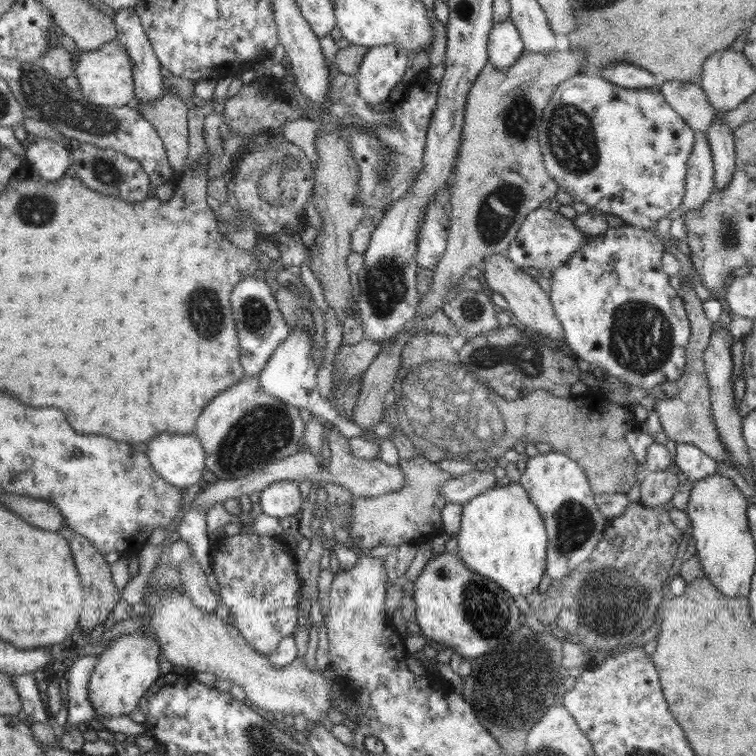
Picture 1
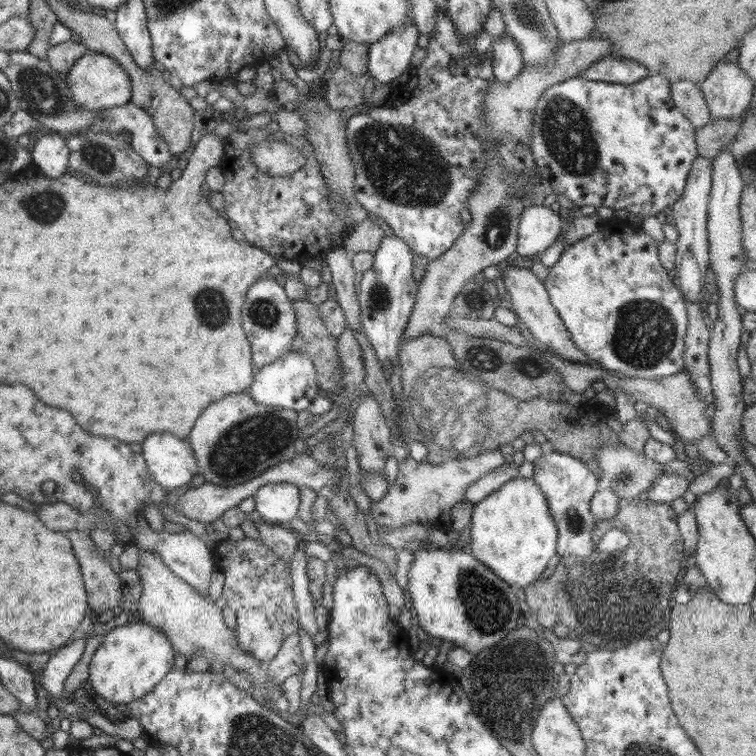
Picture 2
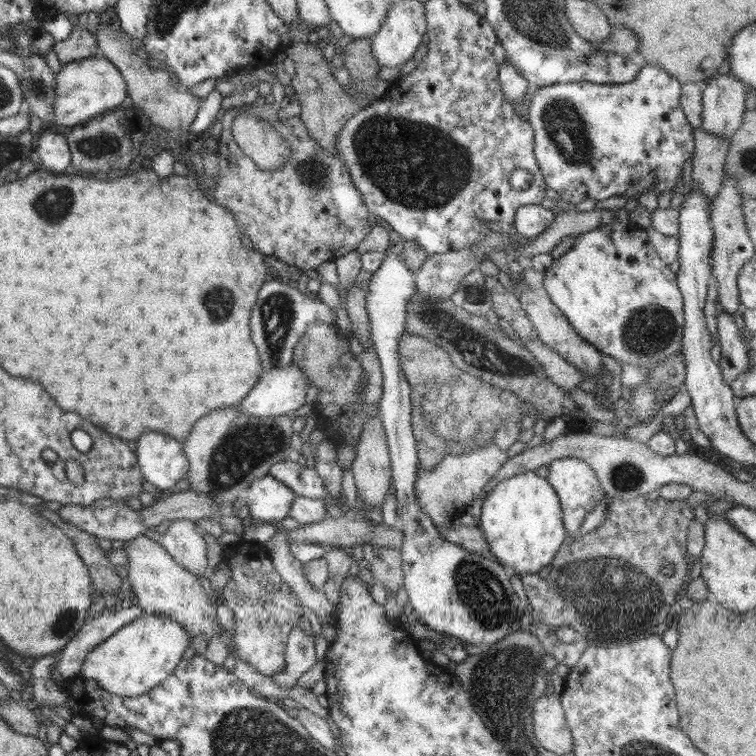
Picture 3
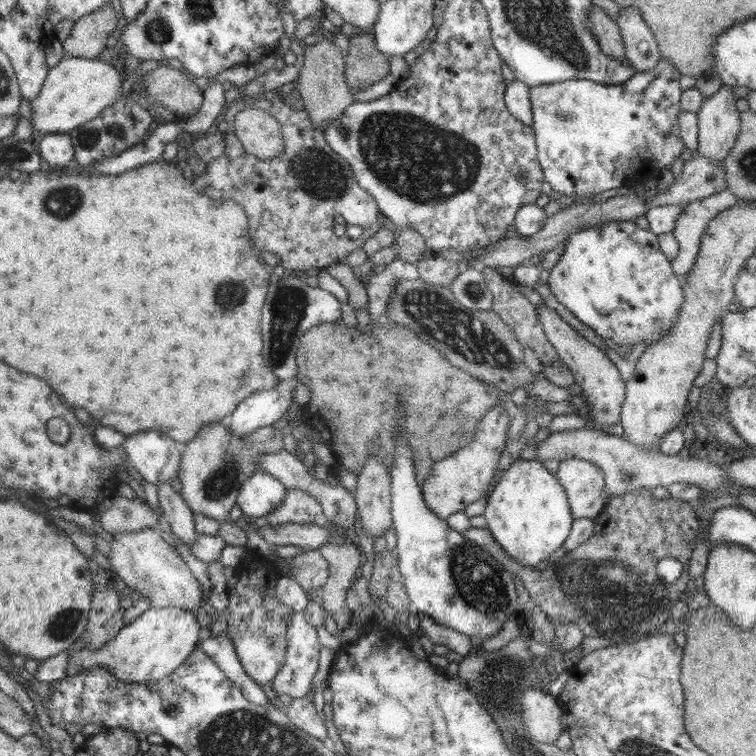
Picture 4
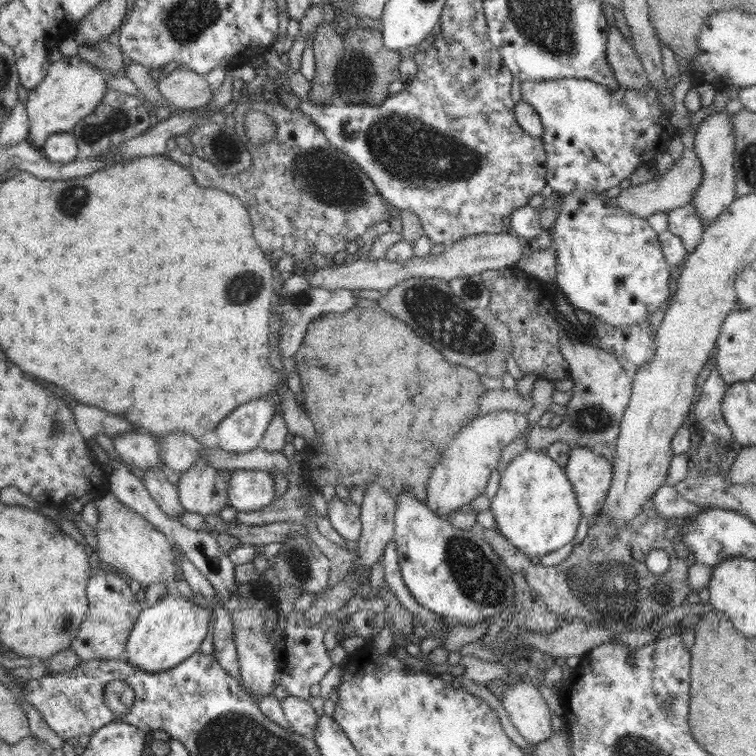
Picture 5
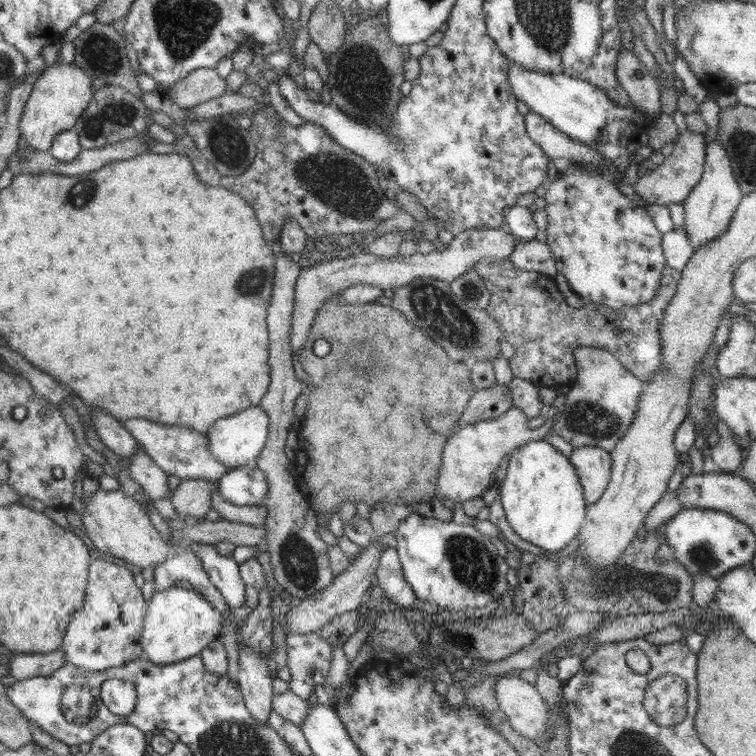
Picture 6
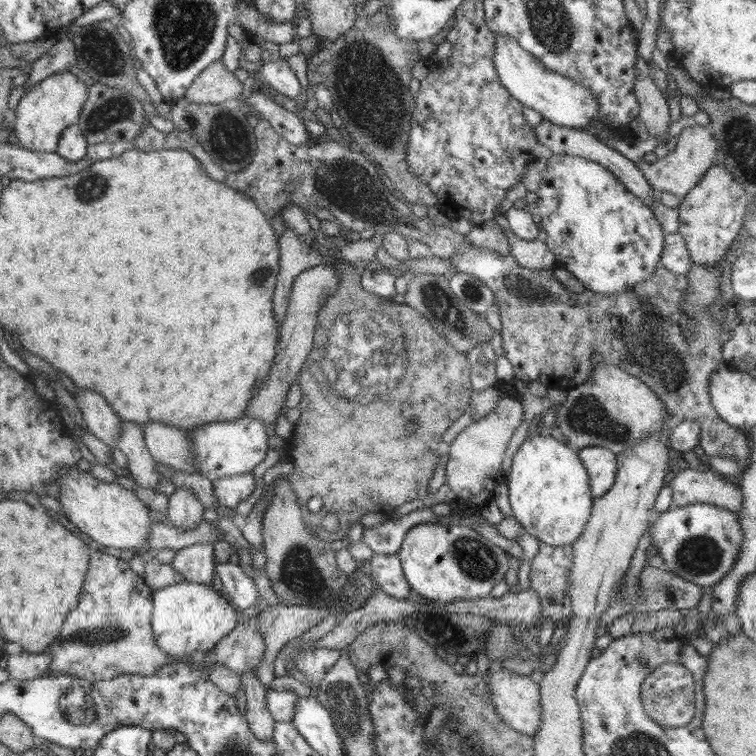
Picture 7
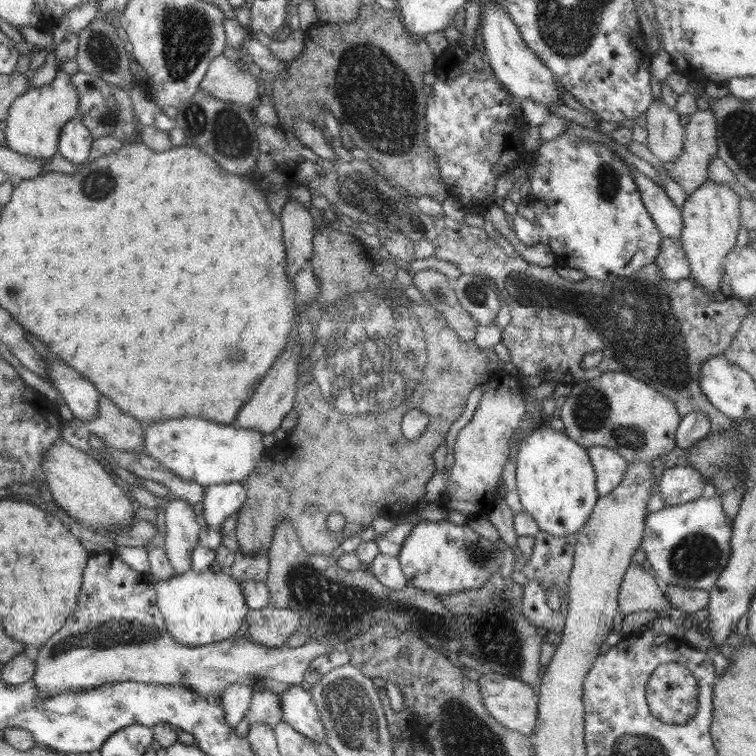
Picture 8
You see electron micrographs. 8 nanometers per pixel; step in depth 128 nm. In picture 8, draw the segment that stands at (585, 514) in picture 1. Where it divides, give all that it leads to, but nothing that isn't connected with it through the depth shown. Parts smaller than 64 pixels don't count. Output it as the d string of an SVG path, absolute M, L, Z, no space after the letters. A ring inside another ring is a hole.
M591 446L587 450L596 474L598 495L604 497L622 482L630 462L616 450L606 446Z

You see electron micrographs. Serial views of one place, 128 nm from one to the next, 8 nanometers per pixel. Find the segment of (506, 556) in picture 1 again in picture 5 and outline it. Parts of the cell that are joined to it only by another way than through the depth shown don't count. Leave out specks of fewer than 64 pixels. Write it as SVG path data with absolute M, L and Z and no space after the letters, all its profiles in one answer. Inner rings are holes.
M526 449L523 454L516 456L508 464L508 468L501 472L500 488L494 498L491 499L490 510L494 514L496 529L508 541L510 541L520 552L527 557L544 556L554 552L572 541L577 532L582 513L576 499L576 493L568 481L565 468L559 466L547 452L536 452Z

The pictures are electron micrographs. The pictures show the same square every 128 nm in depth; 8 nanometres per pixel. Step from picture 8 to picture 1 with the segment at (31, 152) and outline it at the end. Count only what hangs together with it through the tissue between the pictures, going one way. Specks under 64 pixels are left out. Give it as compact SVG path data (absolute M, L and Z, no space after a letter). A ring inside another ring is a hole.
M118 42L104 44L102 48L81 52L73 74L79 82L79 90L91 103L98 106L124 107L133 104L133 68L123 46Z

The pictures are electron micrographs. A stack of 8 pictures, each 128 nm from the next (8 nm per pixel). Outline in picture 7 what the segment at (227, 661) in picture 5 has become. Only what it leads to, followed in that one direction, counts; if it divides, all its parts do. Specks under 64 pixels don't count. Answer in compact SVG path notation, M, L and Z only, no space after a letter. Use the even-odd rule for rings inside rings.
M212 542L181 548L171 562L172 568L186 581L210 585L212 585L215 564Z

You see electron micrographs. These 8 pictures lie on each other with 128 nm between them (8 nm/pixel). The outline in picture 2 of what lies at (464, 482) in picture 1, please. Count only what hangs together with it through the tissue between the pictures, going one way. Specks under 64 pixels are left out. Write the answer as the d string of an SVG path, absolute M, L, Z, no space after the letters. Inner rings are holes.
M507 462L493 472L488 472L488 474L482 476L482 479L476 480L474 484L470 484L466 488L465 501L476 504L482 499L486 499L486 496L499 490L508 480L517 478L519 468L520 466L515 465L514 462Z

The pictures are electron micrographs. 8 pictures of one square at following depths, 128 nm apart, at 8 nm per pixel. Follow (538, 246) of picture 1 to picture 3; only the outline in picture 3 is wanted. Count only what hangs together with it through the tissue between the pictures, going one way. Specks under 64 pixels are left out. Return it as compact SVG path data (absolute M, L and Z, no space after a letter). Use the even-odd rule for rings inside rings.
M527 204L515 212L511 229L518 237L532 240L553 223L554 217L552 211L541 204Z

